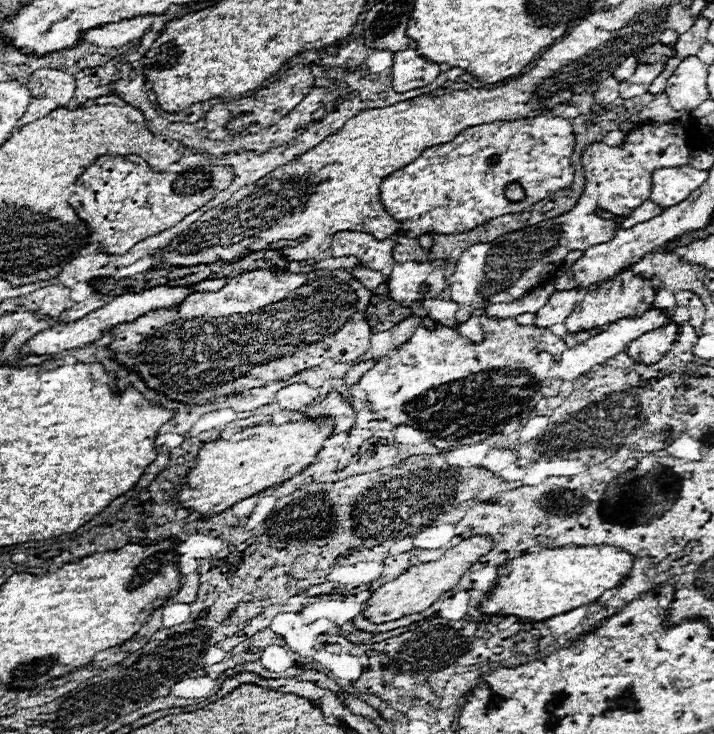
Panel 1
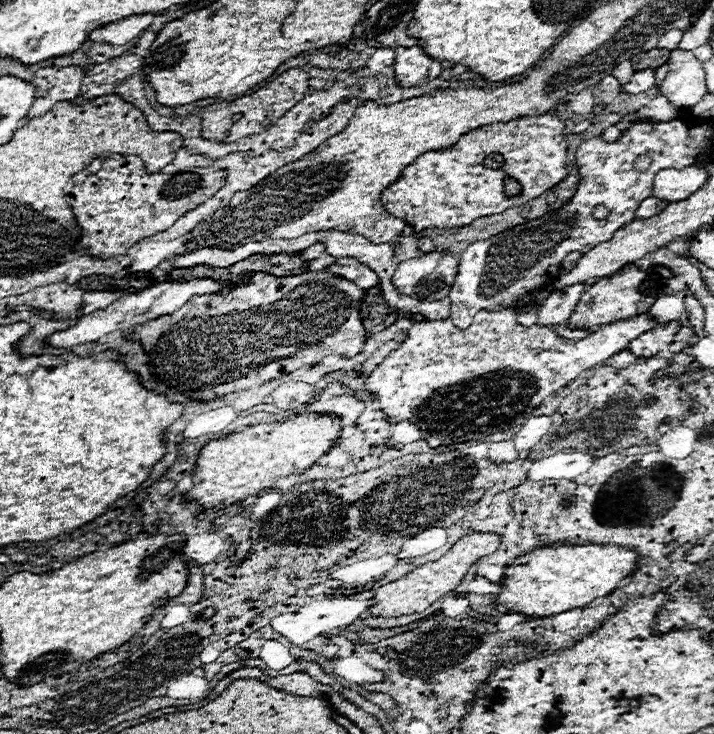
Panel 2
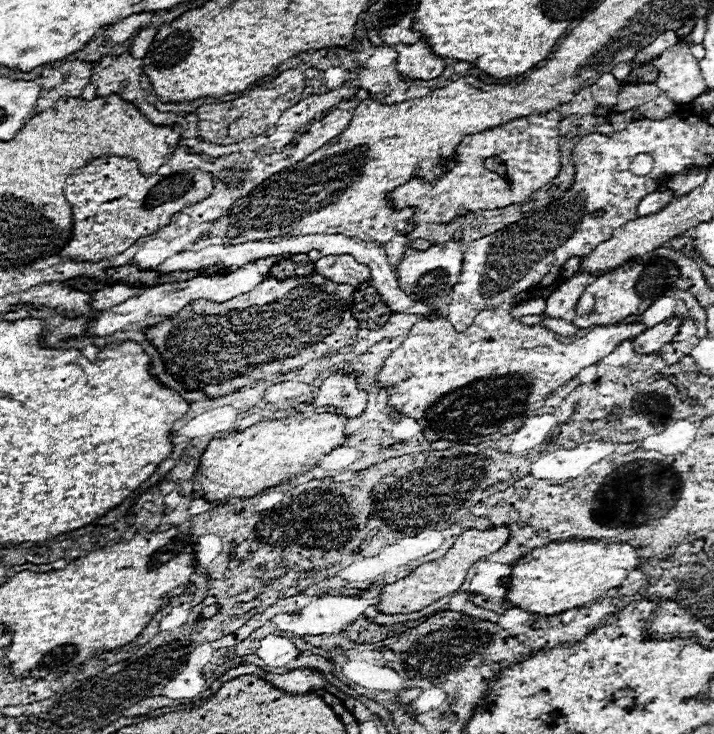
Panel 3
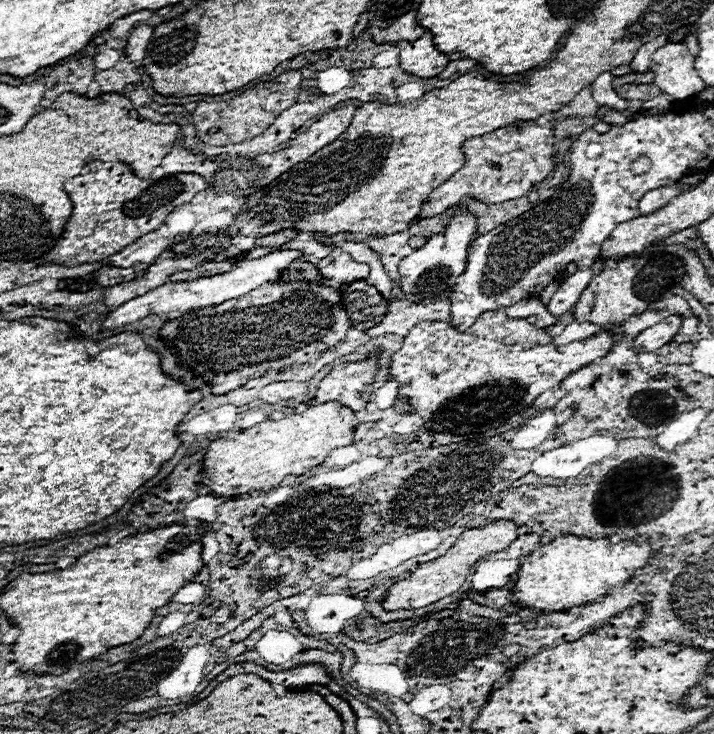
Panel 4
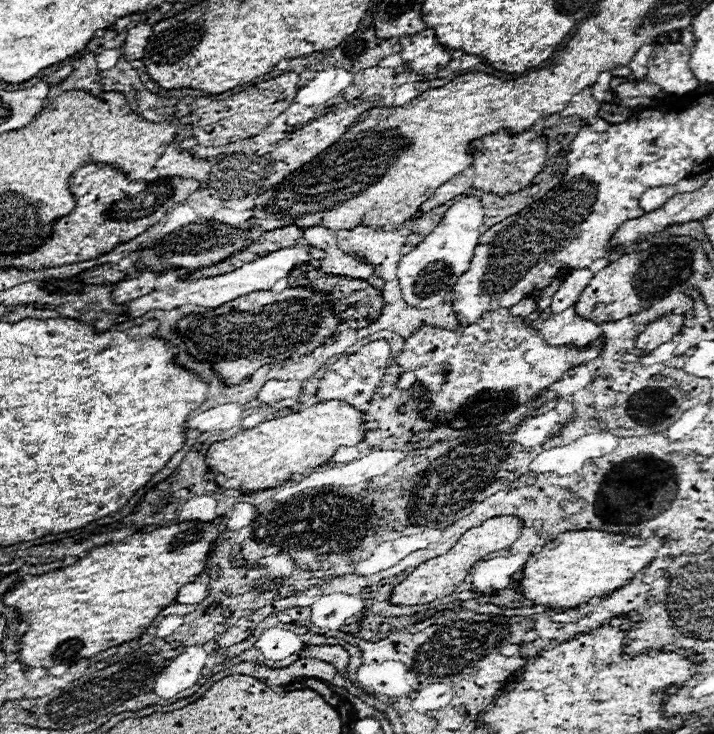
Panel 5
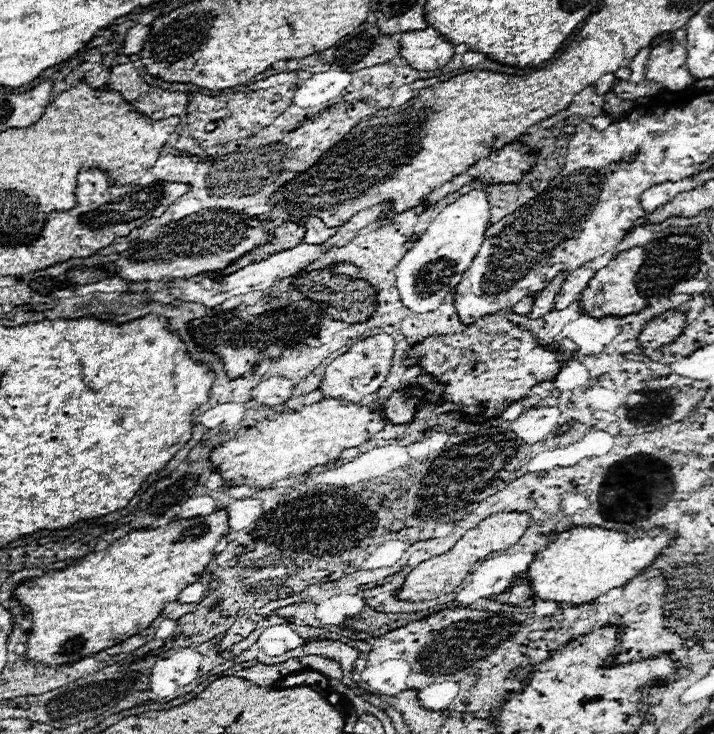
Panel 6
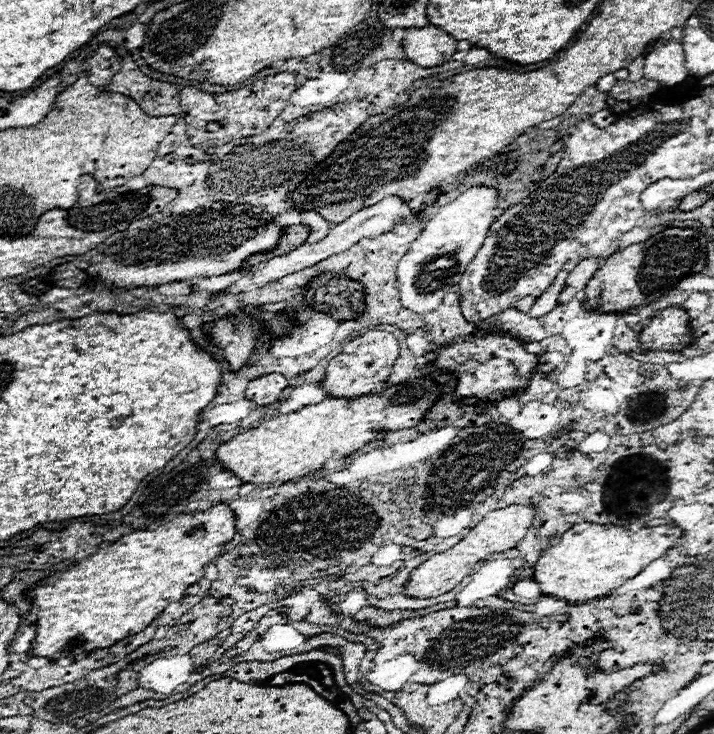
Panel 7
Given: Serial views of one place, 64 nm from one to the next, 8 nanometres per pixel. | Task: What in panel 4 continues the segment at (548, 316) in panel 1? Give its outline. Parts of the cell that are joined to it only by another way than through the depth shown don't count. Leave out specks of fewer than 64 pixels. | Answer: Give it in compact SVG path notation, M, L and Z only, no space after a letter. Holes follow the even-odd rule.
M586 268L586 270L578 270L574 272L570 278L566 278L560 288L554 292L554 296L550 298L548 302L548 312L552 316L562 316L566 314L568 310L574 308L574 304L578 302L580 294L584 292L584 288L590 284L592 280L592 270Z

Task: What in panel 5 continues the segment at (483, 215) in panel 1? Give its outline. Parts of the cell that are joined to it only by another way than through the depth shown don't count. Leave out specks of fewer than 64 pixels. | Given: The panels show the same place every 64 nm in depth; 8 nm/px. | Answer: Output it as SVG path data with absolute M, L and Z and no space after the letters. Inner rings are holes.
M508 130L502 132L494 132L490 136L484 136L480 140L474 140L474 144L470 144L470 152L472 152L472 164L456 174L452 180L448 180L446 184L442 184L424 204L422 204L422 212L430 212L436 206L442 206L444 202L452 200L454 196L464 194L468 188L476 188L482 190L486 194L512 194L518 192L526 186L532 184L534 176L540 174L546 168L546 136L544 132L534 132L534 130L526 130L526 132L518 132L518 134L510 134Z

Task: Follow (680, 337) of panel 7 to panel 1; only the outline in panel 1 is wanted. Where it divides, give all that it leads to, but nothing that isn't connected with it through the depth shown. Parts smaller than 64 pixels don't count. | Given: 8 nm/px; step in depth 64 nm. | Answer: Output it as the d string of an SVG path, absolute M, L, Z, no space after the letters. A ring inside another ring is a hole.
M674 322L666 324L662 328L656 328L652 332L646 332L644 336L632 340L632 344L628 344L628 348L626 348L626 354L630 358L634 358L634 362L656 364L670 350L672 342L676 340L676 334L678 334L678 324L674 324Z

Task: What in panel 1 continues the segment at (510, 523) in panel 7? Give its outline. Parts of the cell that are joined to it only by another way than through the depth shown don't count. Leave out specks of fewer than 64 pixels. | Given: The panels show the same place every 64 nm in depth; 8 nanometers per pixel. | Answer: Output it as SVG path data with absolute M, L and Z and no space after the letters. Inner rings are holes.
M474 536L468 540L462 540L458 546L450 548L440 560L436 562L428 562L428 564L416 564L410 566L404 574L400 574L398 578L394 578L392 582L382 584L376 592L372 592L372 596L366 600L366 610L362 612L364 618L368 618L374 624L382 624L382 622L390 622L390 620L398 620L402 616L408 614L418 614L422 610L426 610L428 606L432 606L440 594L452 590L460 576L480 558L484 556L488 550L492 550L494 542L488 536Z

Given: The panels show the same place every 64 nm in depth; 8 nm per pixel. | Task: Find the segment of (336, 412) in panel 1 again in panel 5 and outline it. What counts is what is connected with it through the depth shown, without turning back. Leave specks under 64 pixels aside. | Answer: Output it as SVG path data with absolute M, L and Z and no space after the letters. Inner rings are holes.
M376 340L376 342L370 342L366 344L364 348L360 348L356 354L352 356L342 356L338 362L334 362L324 378L320 380L318 384L318 392L316 396L320 400L340 400L340 402L346 402L358 410L362 410L372 394L378 390L378 384L386 372L386 364L388 364L388 358L390 358L390 346L386 340Z

